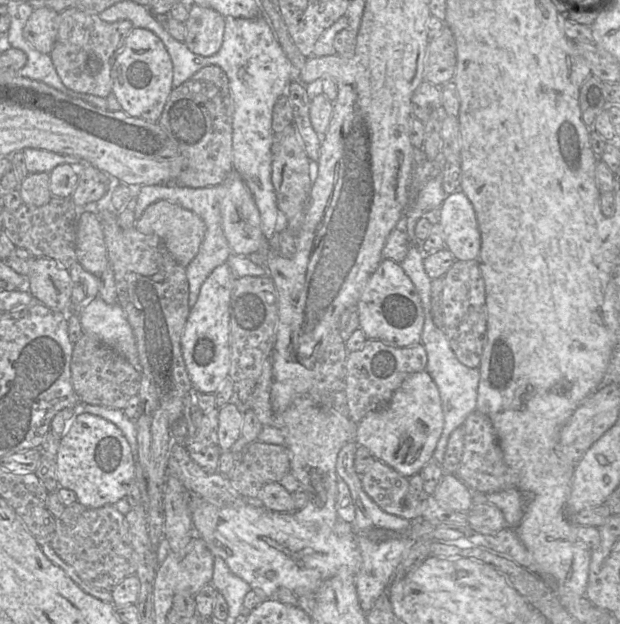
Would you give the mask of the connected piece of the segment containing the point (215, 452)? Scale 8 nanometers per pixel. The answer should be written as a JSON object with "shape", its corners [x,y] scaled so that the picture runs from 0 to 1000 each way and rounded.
{"shape":[[[352,654],[329,659],[311,700],[302,697],[295,715],[308,736],[331,756],[352,756],[356,720],[352,707]]]}

